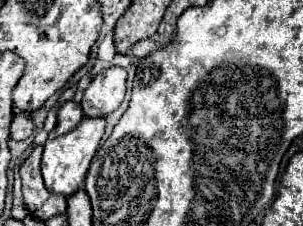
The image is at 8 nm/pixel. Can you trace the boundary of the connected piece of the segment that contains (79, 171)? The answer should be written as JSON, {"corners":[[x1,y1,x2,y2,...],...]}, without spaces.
{"corners":[[83,119,73,131,69,131,63,137,51,139,45,143,45,151,43,151,43,161,41,161,41,173,45,179,45,187,51,193,57,195,73,195,77,189,83,187,85,183,85,175,87,169,91,165,91,159,95,155,95,151,99,149,99,141,103,139,105,133,105,119]]}

